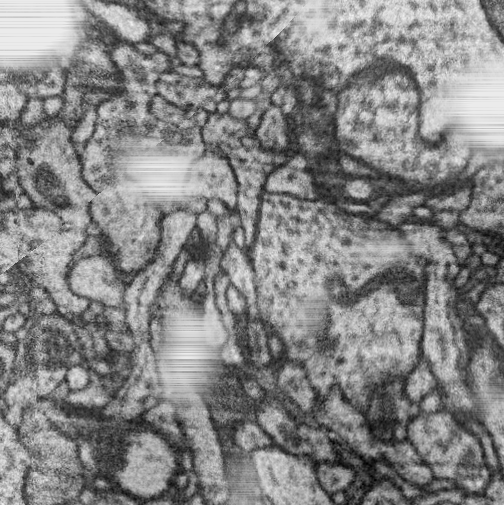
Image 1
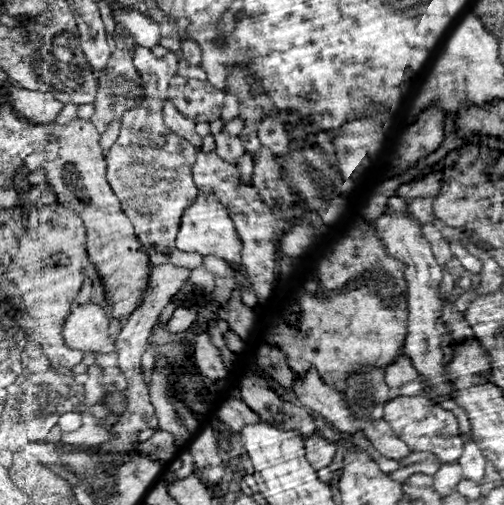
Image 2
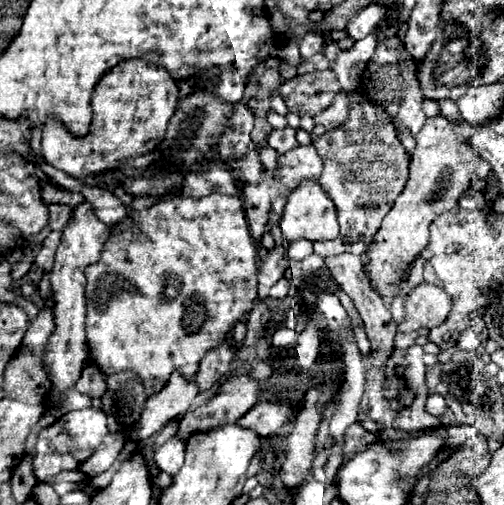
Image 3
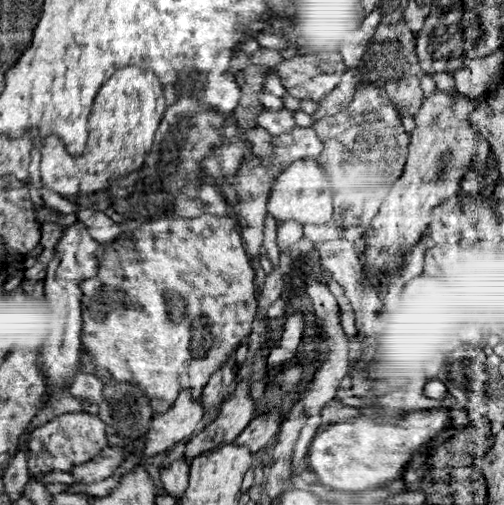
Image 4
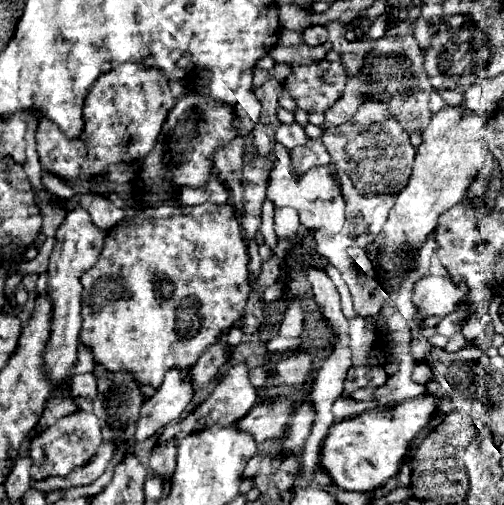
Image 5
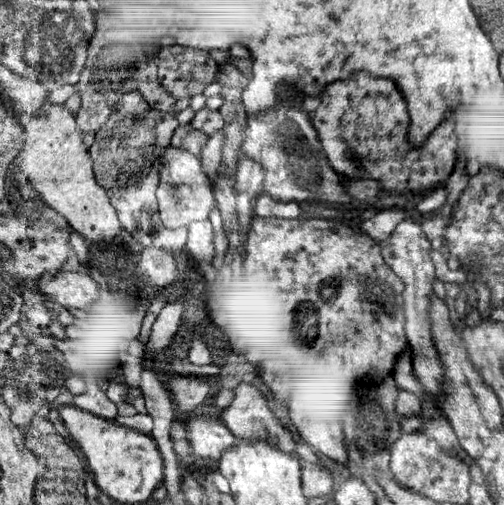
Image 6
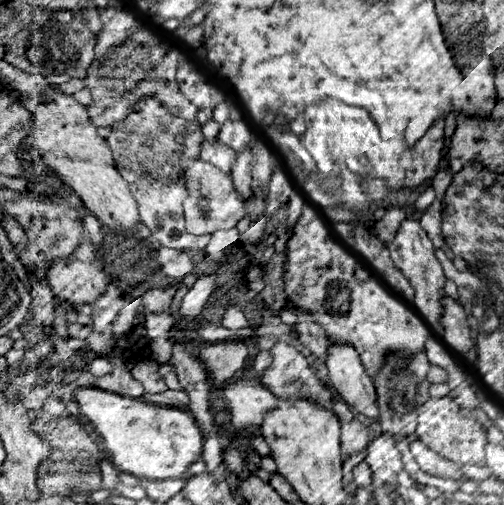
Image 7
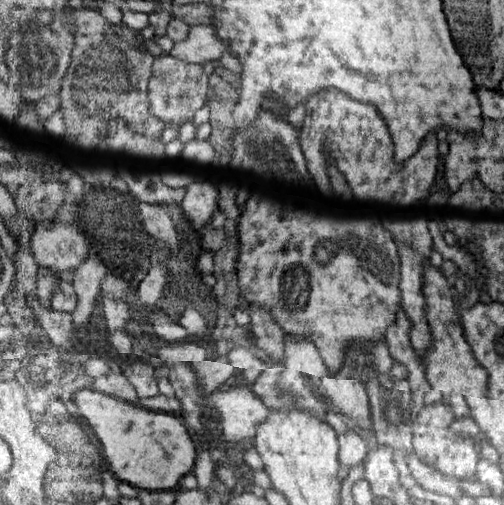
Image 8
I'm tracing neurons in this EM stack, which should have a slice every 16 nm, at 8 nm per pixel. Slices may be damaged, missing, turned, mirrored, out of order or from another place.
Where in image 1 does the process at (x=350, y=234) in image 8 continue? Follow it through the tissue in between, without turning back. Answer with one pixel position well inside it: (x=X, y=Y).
(x=353, y=299)

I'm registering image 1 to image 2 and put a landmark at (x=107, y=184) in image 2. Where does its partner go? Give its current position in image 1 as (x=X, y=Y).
(x=84, y=182)

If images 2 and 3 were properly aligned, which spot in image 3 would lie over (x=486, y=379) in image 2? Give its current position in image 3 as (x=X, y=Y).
(x=8, y=394)

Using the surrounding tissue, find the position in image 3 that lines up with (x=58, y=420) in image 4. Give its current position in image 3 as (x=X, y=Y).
(x=64, y=418)

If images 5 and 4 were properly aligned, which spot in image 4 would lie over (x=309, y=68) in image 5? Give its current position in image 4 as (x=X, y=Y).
(x=306, y=57)

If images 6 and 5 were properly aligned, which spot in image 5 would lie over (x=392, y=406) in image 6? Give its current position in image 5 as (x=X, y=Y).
(x=97, y=387)

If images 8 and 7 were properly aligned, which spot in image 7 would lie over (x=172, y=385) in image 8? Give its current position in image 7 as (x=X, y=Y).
(x=180, y=380)

